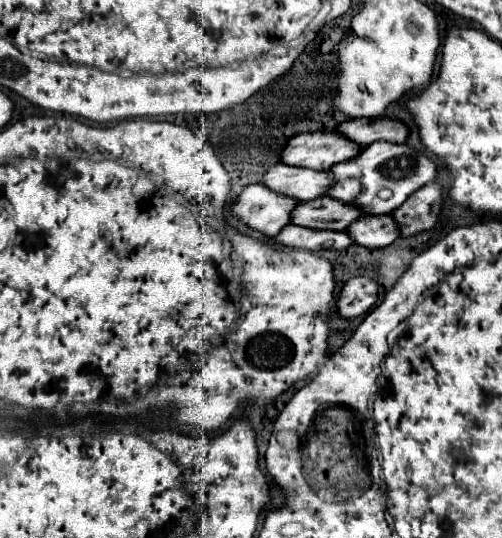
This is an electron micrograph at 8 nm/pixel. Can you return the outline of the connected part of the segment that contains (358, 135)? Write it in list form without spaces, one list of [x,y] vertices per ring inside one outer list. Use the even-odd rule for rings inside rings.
[[[377,117],[377,119],[349,119],[335,127],[337,133],[345,135],[347,139],[355,141],[361,147],[367,147],[375,141],[389,141],[389,143],[405,143],[409,129],[389,117]]]

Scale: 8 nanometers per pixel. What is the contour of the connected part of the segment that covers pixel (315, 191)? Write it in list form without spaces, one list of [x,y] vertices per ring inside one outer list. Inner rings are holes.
[[[279,163],[273,165],[259,183],[279,195],[287,195],[297,201],[309,201],[325,195],[325,191],[333,185],[333,179],[327,175],[327,171],[287,167]]]

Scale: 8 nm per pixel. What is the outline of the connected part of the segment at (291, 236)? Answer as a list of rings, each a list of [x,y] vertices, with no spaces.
[[[287,225],[275,237],[275,243],[293,249],[319,251],[319,249],[347,249],[353,241],[345,231],[315,231],[307,227]]]

